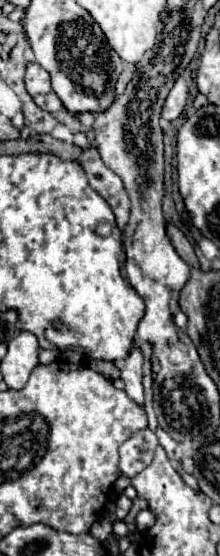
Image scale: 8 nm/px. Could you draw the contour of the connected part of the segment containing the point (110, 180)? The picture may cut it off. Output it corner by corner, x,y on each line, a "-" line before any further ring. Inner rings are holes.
95,147
83,151
81,165
87,173
91,189
95,189
109,203
109,207
113,209
113,213
117,217
119,229
123,229
127,223
127,217
129,217
129,197
123,189
121,179
103,165

